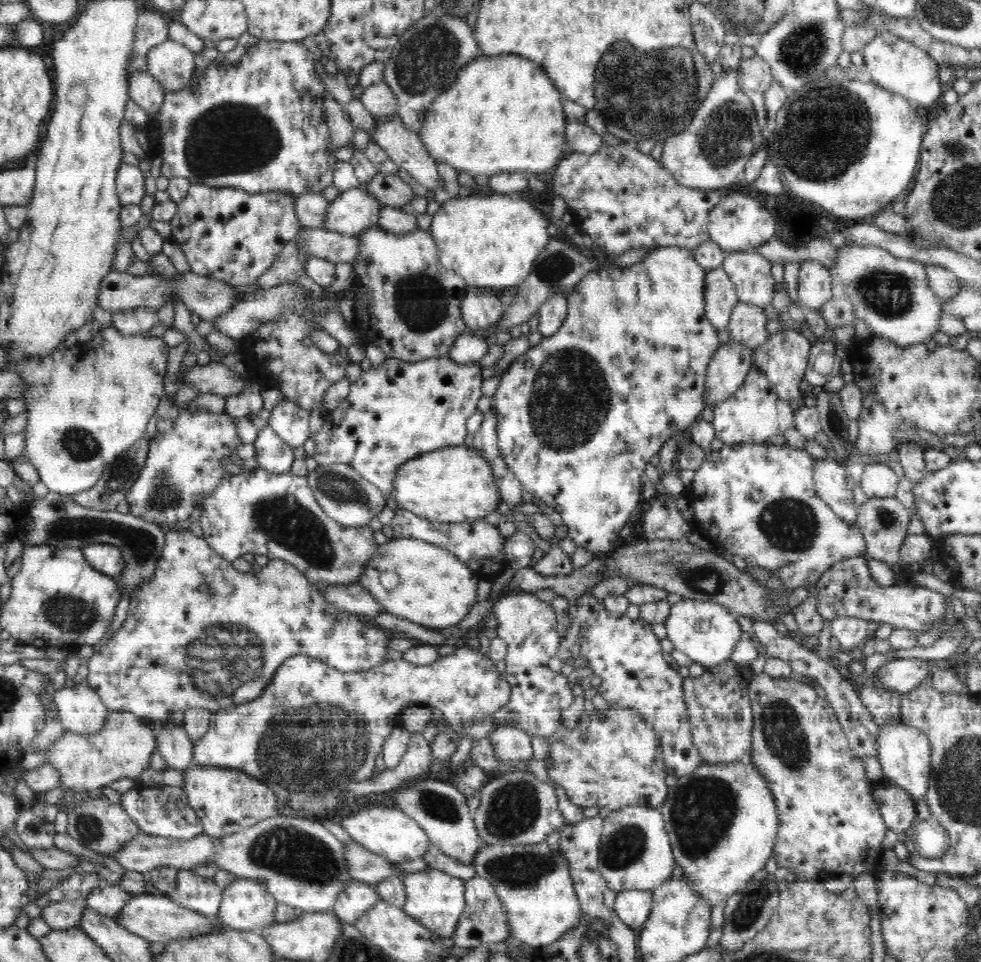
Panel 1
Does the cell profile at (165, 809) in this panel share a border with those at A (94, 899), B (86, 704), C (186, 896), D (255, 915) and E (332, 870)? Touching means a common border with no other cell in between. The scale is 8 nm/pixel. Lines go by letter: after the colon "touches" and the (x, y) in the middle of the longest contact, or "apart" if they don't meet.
A: apart
B: apart
C: apart
D: apart
E: touches (171, 836)

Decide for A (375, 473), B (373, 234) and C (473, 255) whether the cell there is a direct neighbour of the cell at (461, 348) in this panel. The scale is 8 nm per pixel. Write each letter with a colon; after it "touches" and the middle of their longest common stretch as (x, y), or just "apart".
A: touches (459, 362)
B: touches (454, 341)
C: apart

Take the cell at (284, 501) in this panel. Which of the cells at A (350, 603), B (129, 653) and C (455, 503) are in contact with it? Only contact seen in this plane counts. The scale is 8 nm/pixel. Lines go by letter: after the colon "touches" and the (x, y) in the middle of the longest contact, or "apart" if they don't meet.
A: touches (340, 584)
B: touches (296, 568)
C: apart

